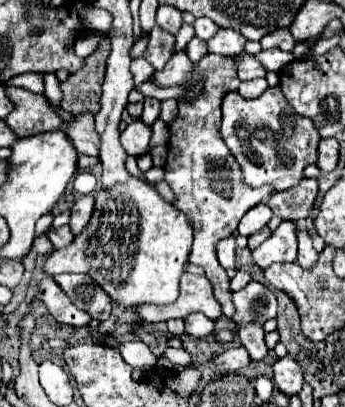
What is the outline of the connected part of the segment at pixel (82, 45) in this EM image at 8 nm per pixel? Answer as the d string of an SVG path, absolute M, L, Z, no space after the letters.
M89 34L89 36L77 38L77 42L75 42L75 54L81 56L81 58L91 56L97 50L97 46L99 46L101 40L103 40L101 34Z

